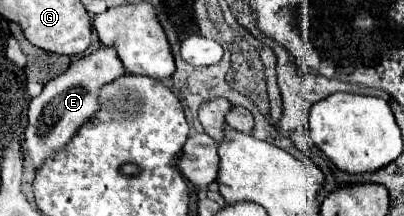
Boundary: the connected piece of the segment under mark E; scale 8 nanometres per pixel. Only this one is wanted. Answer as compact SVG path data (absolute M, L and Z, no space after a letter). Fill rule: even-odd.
M99 47L89 57L83 57L69 65L65 73L55 77L43 87L43 93L35 97L29 105L29 125L25 131L25 151L33 161L33 167L39 169L41 163L55 151L63 149L71 137L77 133L77 129L95 115L99 109L97 93L101 85L111 83L113 79L121 77L125 73L121 59L117 57L115 49Z

